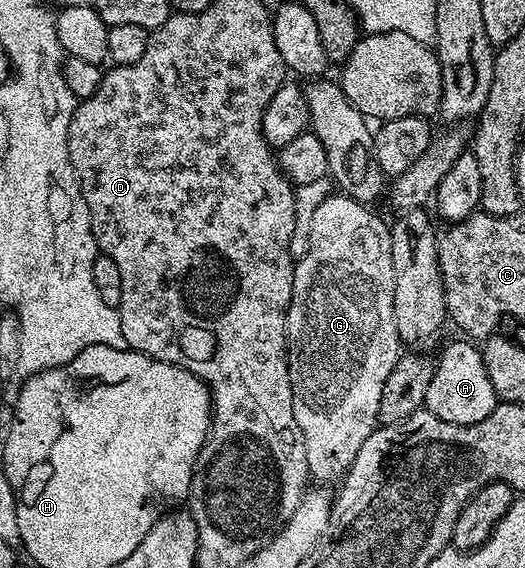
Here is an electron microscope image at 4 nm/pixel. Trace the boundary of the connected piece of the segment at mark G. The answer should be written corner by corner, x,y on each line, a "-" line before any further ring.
331,195
324,197
320,203
320,207
316,207
316,211
312,211
312,227
308,235
308,247
304,251
302,257
297,258
294,267
294,278
292,279
292,299
290,300
290,314
286,317
286,362
288,363
288,375
292,383
292,415
296,419
296,427
300,427
300,435
304,435
304,451
308,459
308,467
310,468
310,477
318,481
334,481
345,474
350,468
352,459
356,459
356,451
360,451
360,447
364,443
364,439
368,439
368,435
372,435
378,425
378,412
380,411
380,395
384,391
384,383
388,383
388,375
392,375
392,367
396,367
398,358
403,352
404,346
398,332
396,331
396,323
394,322
394,272
392,271
392,239
390,238
390,225
387,222
382,222
376,214
373,213
373,208
361,205
360,202
354,201
351,197
345,195

